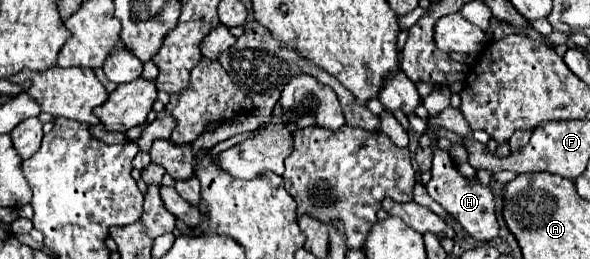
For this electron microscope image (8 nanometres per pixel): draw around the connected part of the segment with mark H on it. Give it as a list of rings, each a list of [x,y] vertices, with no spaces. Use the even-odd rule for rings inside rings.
[[[430,125],[428,127],[428,137],[430,137],[430,147],[432,147],[432,153],[434,153],[434,165],[432,165],[432,179],[428,181],[426,189],[430,193],[430,197],[434,201],[438,201],[466,231],[468,235],[478,241],[478,243],[488,243],[492,241],[498,231],[500,231],[500,225],[498,225],[498,219],[496,219],[496,193],[492,191],[490,185],[482,185],[480,181],[470,181],[468,177],[464,177],[456,163],[452,161],[450,153],[446,149],[440,149],[436,143],[438,143],[438,131],[440,127],[436,125]]]

